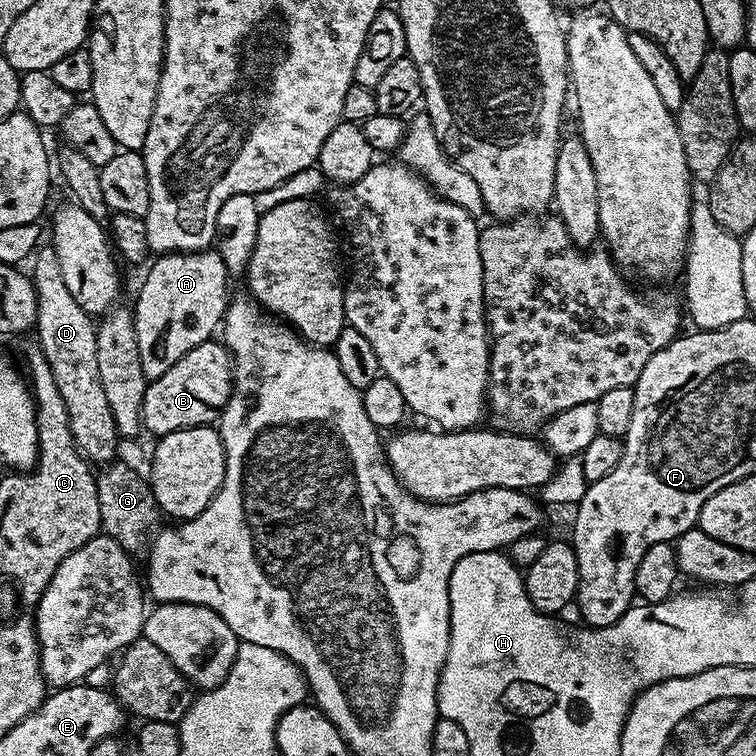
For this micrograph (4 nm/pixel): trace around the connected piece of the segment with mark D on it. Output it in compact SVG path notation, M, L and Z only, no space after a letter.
M46 246L34 260L35 256L31 261L30 275L36 287L36 297L40 299L35 326L35 331L40 332L38 347L46 362L50 362L54 382L58 382L58 394L62 394L66 402L66 414L77 448L93 465L103 466L117 455L116 443L121 443L122 437L116 428L114 413L110 410L110 402L106 399L106 390L102 390L98 374L96 324L93 317L82 310L78 302L74 302L70 290L66 290L55 249Z

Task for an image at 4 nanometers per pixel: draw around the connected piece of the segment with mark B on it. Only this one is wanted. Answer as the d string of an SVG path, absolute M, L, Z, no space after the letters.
M216 338L203 340L194 350L182 354L162 378L149 380L142 398L143 431L159 438L178 430L215 425L232 396L232 365L231 354Z

